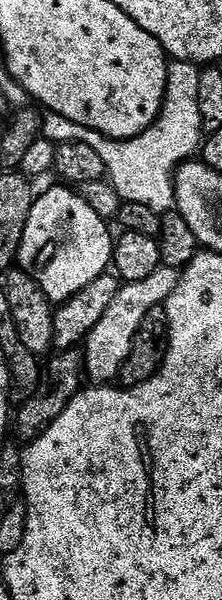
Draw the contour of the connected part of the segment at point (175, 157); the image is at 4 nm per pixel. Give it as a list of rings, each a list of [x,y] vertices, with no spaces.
[[[174,60],[167,69],[166,93],[161,113],[153,125],[132,139],[109,138],[51,112],[43,115],[40,134],[56,145],[81,143],[92,146],[105,163],[106,176],[122,202],[146,205],[159,214],[172,211],[176,206],[175,172],[200,150],[205,137],[201,125],[201,109],[198,108],[200,73],[198,64]]]

